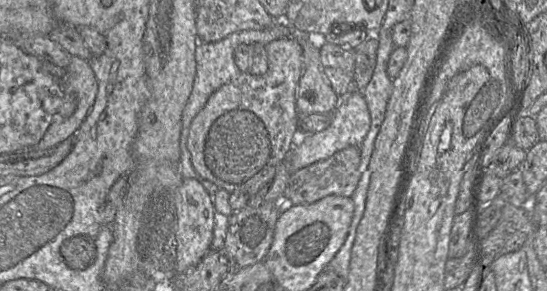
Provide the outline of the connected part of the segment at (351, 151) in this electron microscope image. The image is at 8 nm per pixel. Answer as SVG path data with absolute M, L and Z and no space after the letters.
M358 146L347 147L326 160L322 160L292 172L285 192L286 204L312 204L329 195L351 197L361 173L359 171L361 151Z

